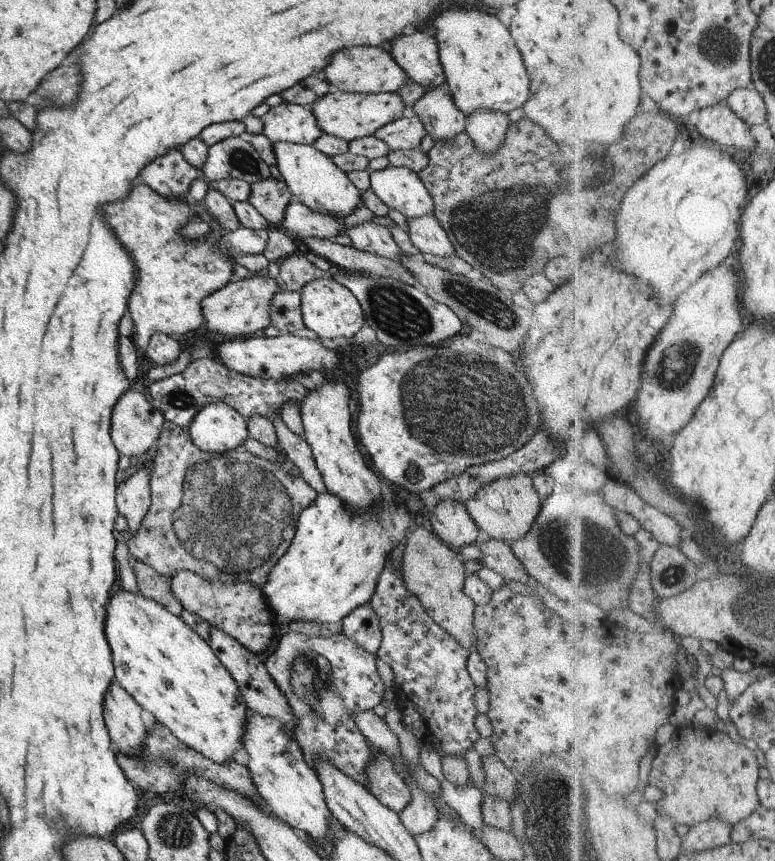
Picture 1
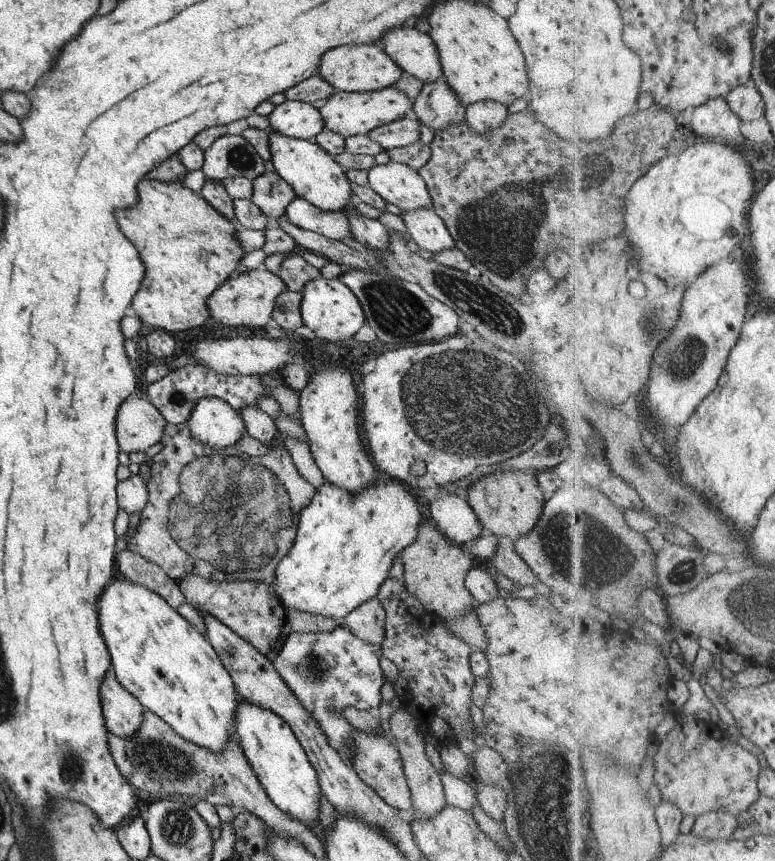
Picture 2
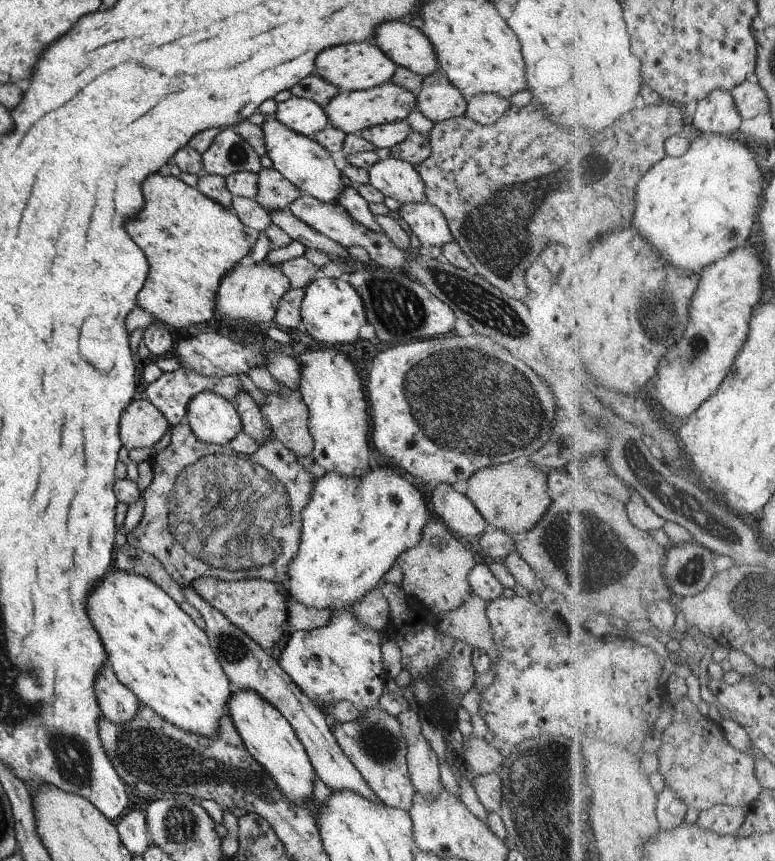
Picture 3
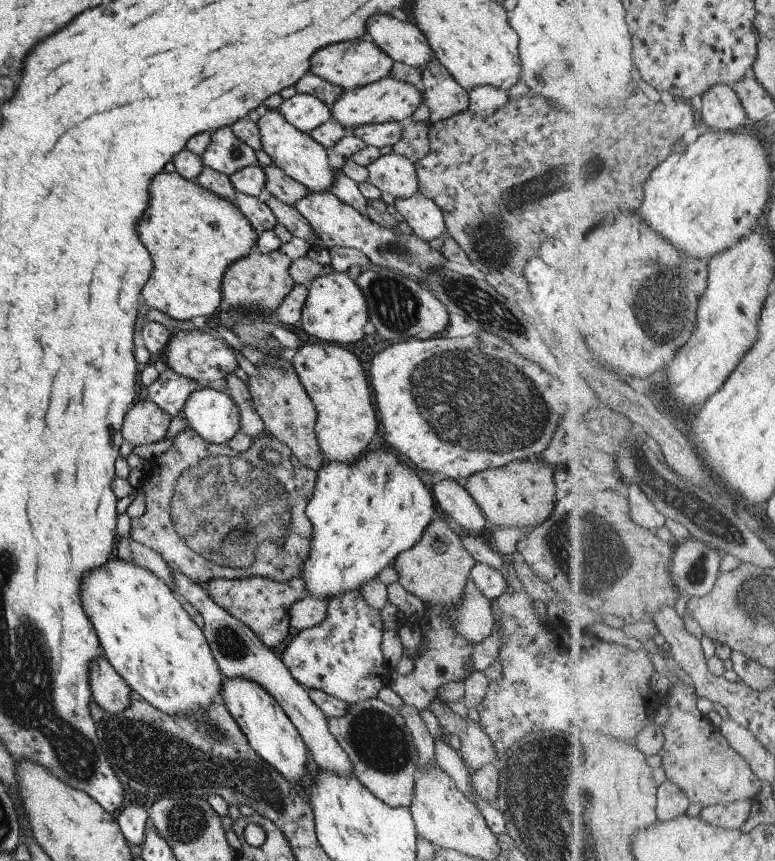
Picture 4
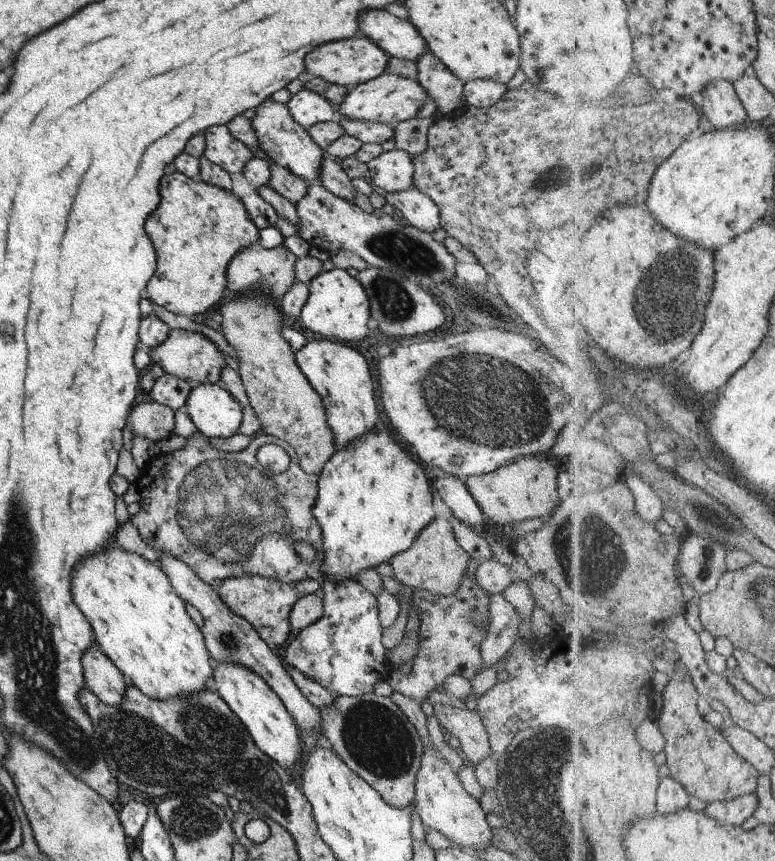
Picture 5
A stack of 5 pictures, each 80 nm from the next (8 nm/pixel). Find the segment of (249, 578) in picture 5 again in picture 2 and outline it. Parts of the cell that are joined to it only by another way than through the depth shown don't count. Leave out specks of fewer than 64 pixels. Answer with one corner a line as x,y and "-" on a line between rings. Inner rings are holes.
185,575
178,584
185,597
184,602
194,606
201,614
209,613
219,619
233,633
251,643
265,655
279,636
286,622
286,612
274,593
274,588
259,581
216,581
201,575

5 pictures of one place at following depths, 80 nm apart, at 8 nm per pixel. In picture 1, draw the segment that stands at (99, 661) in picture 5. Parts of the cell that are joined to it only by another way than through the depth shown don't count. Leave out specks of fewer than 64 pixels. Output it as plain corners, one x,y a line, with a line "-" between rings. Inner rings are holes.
115,681
103,694
103,720
114,750
142,759
140,750
146,731
141,721
140,707

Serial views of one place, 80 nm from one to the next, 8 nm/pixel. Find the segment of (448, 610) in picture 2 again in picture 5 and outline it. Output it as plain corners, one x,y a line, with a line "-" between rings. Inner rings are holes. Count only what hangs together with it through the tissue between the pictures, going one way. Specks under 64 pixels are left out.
432,519
417,534
407,550
395,554
389,565
393,569
395,580
411,590
425,590
437,596
451,596
459,588
461,578
469,564
469,556
461,550
455,541
451,526
443,519

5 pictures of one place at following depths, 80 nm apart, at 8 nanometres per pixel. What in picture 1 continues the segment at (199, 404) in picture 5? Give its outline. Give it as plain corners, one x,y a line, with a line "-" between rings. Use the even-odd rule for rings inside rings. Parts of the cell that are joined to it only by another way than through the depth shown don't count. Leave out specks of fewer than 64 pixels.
227,403
203,405
187,428
192,443
202,451
221,453
241,446
247,438
246,420

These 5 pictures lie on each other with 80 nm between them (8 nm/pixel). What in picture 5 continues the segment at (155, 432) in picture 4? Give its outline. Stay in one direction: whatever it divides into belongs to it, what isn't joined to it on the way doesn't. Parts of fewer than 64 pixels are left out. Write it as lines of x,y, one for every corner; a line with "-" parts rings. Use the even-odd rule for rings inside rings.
157,402
138,404
131,408
126,424
133,437
157,442
173,434
174,412

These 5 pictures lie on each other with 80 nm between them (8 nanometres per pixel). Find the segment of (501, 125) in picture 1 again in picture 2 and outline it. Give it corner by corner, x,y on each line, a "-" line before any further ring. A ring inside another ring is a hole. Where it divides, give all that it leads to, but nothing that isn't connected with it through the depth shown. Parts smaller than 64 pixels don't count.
480,100
464,107
464,121
476,133
496,129
507,116
506,106
494,100

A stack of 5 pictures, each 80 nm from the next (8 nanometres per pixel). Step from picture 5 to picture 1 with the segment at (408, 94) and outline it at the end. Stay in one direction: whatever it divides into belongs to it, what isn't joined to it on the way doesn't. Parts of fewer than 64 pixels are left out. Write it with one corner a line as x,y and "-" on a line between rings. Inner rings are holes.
331,90
318,98
309,106
309,109
323,133
343,139
348,143
358,138
373,135
384,124
400,119
403,116
401,112
403,112
404,106
404,102
396,92
364,95

